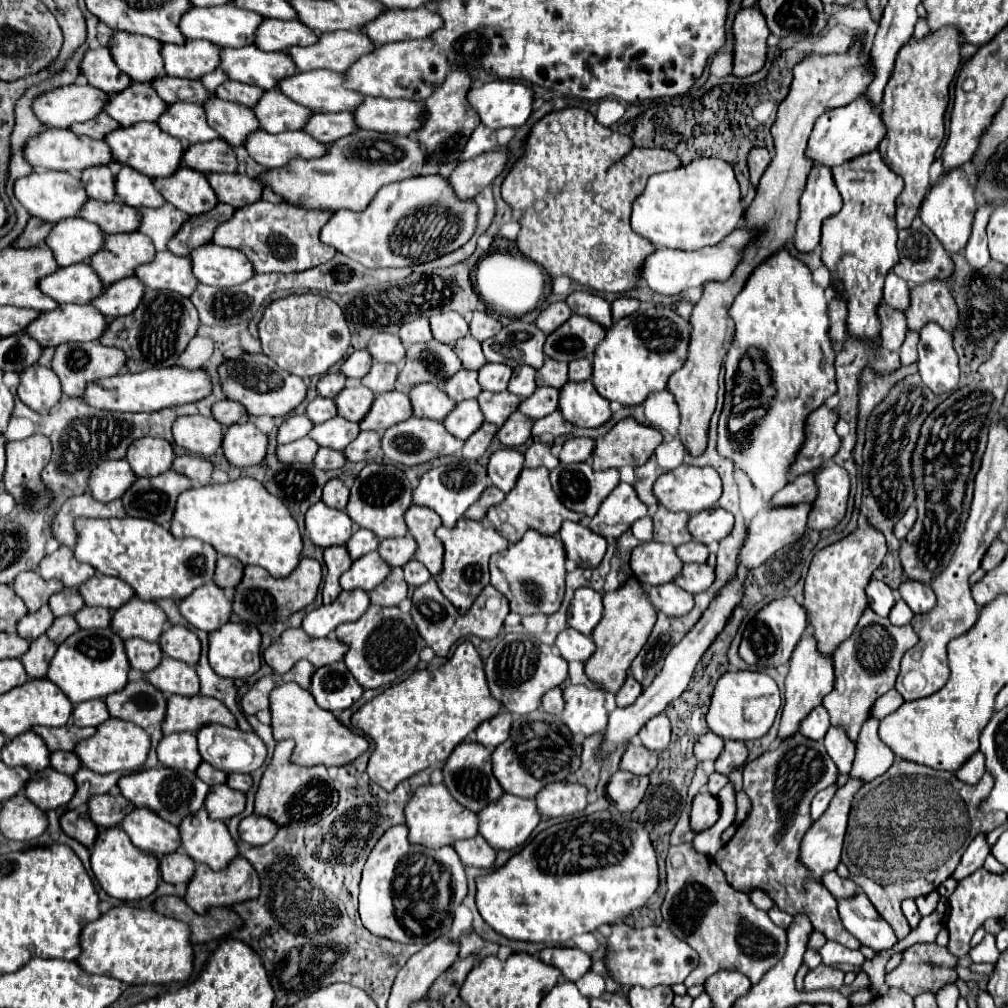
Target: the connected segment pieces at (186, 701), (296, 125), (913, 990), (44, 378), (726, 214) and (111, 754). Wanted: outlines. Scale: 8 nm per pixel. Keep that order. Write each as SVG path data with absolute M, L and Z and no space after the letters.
M170 695L166 705L166 717L162 721L162 733L176 733L176 731L190 731L196 733L202 725L220 723L226 727L236 727L234 715L214 697L204 695Z
M268 89L260 97L260 101L252 107L256 119L260 121L260 129L268 133L282 133L282 131L296 131L302 129L308 117L312 115L310 109L294 103L288 97L282 97L278 89Z
M902 959L896 969L892 969L886 975L888 987L898 987L906 991L908 995L918 995L922 989L938 991L944 983L956 981L956 959L948 959L948 967L934 967L934 969L922 969L920 961L908 961Z
M30 365L30 369L20 371L18 397L34 411L48 411L58 405L60 381L56 373L42 365Z
M700 157L672 171L656 173L632 205L632 229L656 247L694 251L720 243L742 221L740 187L732 165L722 159Z
M106 719L104 725L96 727L96 733L88 739L82 739L76 747L74 753L78 755L80 763L84 767L88 767L94 773L114 773L114 771L136 771L144 765L146 755L150 749L150 737L144 729L128 723L128 721L120 721L120 719Z

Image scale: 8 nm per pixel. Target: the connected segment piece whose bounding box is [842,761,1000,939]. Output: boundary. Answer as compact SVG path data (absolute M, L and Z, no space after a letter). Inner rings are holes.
M900 761L884 775L866 783L854 797L842 861L850 871L850 879L868 895L876 911L892 925L898 939L910 933L910 925L900 909L902 901L936 891L954 873L968 843L978 833L988 833L1000 825L998 815L990 821L990 815L978 809L978 803L992 787L994 775L990 771L984 773L980 783L968 785L956 779L954 773ZM962 799L966 813L962 813Z

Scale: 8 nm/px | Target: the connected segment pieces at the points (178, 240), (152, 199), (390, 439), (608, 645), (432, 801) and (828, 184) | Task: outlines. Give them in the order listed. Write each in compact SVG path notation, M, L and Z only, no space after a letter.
M218 203L214 209L190 217L178 231L176 235L168 241L168 251L174 255L190 255L196 245L204 245L212 239L214 229L226 221L236 209L226 203Z
M122 167L116 175L116 197L130 207L160 207L164 205L164 197L154 189L152 179L136 173L134 169Z
M410 417L402 423L392 425L390 429L384 431L382 435L382 451L388 459L402 463L402 465L420 465L444 455L454 455L456 451L460 451L464 445L464 441L452 437L446 427L440 421L432 421L432 419L420 419L420 417Z
M630 577L630 581L622 585L618 591L604 593L602 603L604 603L604 615L592 631L596 651L584 663L584 671L594 685L600 685L608 693L616 693L626 679L626 671L630 663L644 647L652 631L652 625L656 623L656 609L652 607L648 595L642 591L642 585L634 577Z
M440 783L440 785L422 785L416 789L416 793L412 795L412 799L406 805L406 825L410 829L408 839L412 843L420 843L420 845L428 845L432 849L444 847L444 845L452 845L458 839L468 839L474 837L478 833L476 825L478 825L478 815L472 813L470 809L464 809L464 805L460 805L450 793L448 789Z
M814 165L802 197L800 197L800 219L796 223L794 245L798 251L814 251L820 243L822 221L842 207L842 197L834 185L832 171L826 165Z

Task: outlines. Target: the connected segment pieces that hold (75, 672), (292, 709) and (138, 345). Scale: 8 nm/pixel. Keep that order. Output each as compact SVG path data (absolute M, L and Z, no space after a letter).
M80 629L58 645L48 667L48 679L56 683L68 699L78 705L88 699L106 699L106 695L124 689L130 663L124 653L124 641L110 629Z
M284 683L270 693L270 711L272 711L272 735L276 741L292 739L296 743L292 753L292 763L296 765L346 765L354 761L362 751L366 751L368 741L362 735L356 735L344 727L330 711L320 709L310 691L302 689L296 683Z
M146 289L136 311L124 317L116 317L112 323L108 323L98 341L102 345L122 349L126 353L126 369L130 373L140 373L146 369L176 365L176 359L186 349L188 341L196 335L198 325L198 311L188 297L174 291Z

